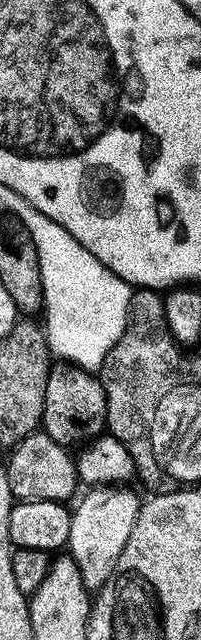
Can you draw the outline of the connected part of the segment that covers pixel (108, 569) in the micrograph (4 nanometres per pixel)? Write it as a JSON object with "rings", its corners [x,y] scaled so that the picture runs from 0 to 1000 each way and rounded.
{"rings":[[[627,761],[453,763],[448,772],[393,786],[388,797],[363,797],[338,864],[398,886],[398,898],[453,923],[507,922],[542,911],[582,891],[597,867],[637,855],[637,842],[657,842],[697,781],[637,766]]]}

